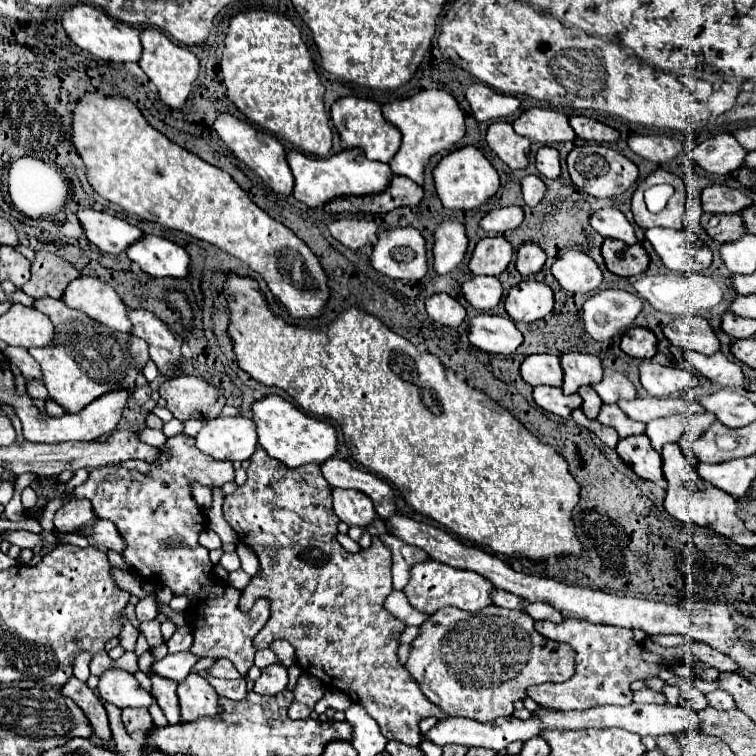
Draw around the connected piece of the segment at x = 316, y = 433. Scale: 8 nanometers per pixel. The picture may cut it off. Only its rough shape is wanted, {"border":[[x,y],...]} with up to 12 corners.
{"border":[[277,394],[253,404],[259,444],[287,468],[323,464],[339,440],[329,420]]}

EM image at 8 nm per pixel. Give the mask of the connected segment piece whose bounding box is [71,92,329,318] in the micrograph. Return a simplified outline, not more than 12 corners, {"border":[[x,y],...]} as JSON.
{"border":[[99,92],[73,146],[99,196],[243,260],[321,314],[309,246],[227,172]]}

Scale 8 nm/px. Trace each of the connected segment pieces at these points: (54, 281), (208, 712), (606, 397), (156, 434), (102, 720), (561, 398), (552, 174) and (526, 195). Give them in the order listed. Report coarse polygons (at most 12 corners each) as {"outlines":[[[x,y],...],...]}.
{"outlines":[[[37,252],[31,298],[61,298],[81,272],[61,256]],[[199,674],[177,688],[181,720],[217,718],[219,694]],[[605,372],[591,386],[605,404],[635,398],[635,386],[619,372]],[[149,428],[137,432],[147,444],[163,448],[167,442],[161,430]],[[75,676],[61,692],[75,700],[99,738],[111,738],[99,696]],[[535,386],[533,400],[555,416],[569,418],[581,406],[579,394],[561,388]],[[543,146],[537,152],[537,170],[559,178],[559,152]],[[539,176],[521,180],[523,200],[537,206],[545,194],[545,184]]]}

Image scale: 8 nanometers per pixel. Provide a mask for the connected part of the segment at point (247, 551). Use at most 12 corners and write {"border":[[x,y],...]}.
{"border":[[237,544],[241,568],[253,578],[259,572],[259,560],[251,548]]}

